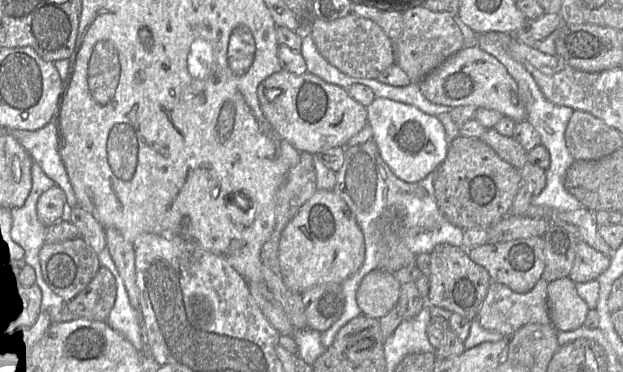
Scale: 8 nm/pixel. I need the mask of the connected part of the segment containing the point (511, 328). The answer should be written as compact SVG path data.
M541 278L530 291L525 293L515 292L498 282L491 282L476 319L486 330L497 332L504 337L513 334L526 324L551 324L548 309L548 282Z

